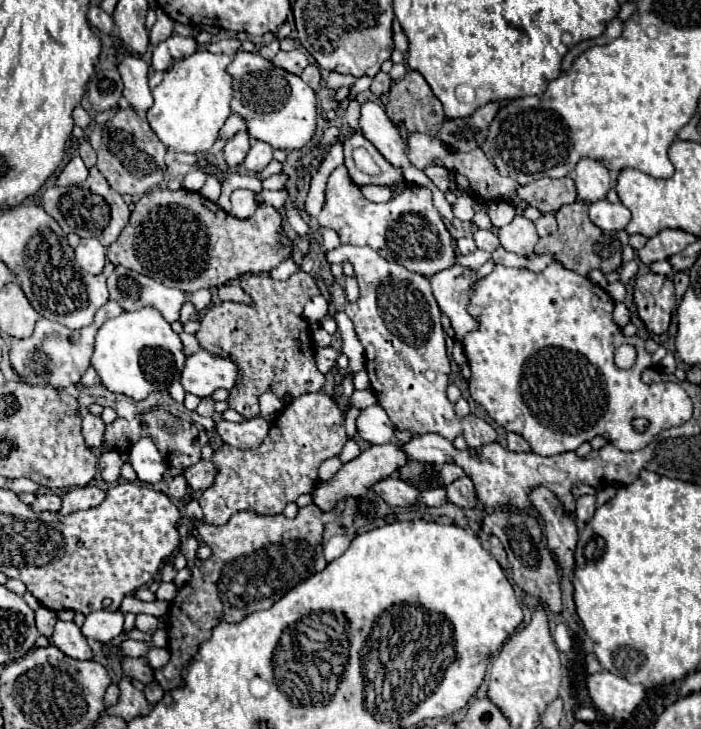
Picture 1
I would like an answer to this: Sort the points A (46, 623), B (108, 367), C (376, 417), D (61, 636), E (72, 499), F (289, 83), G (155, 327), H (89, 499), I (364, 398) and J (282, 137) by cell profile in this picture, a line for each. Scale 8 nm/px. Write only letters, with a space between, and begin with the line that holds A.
A
B G
C
D
E H
F J
I

